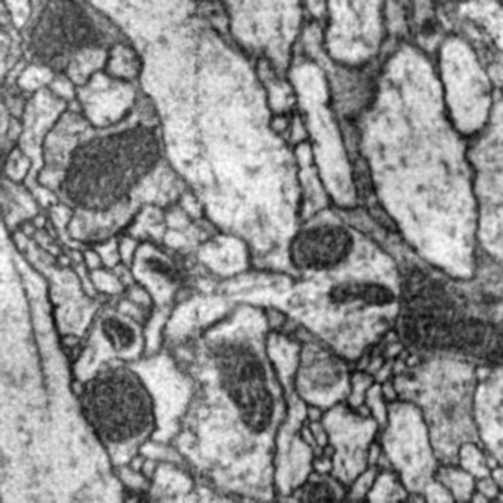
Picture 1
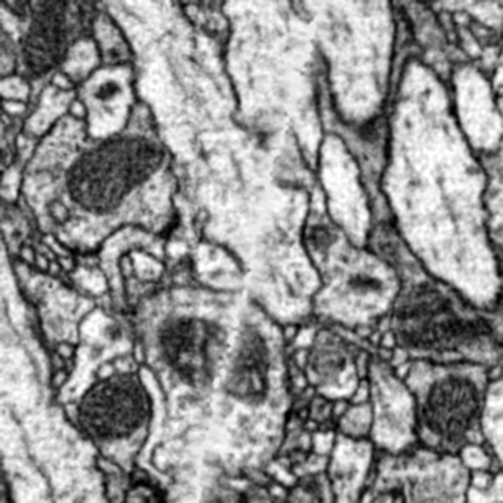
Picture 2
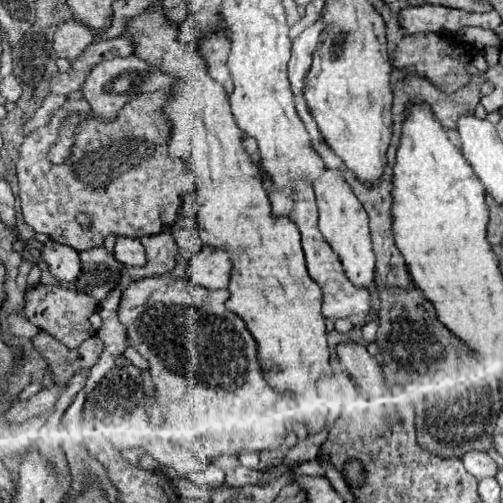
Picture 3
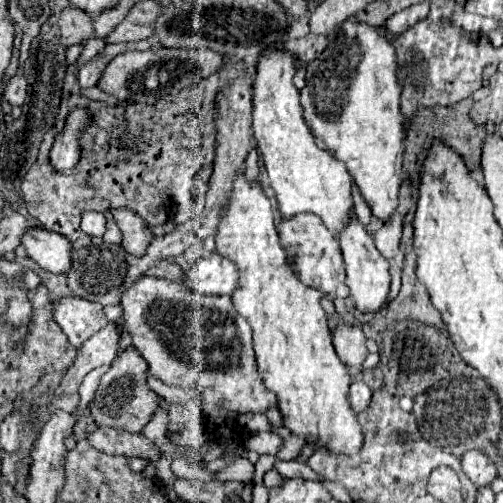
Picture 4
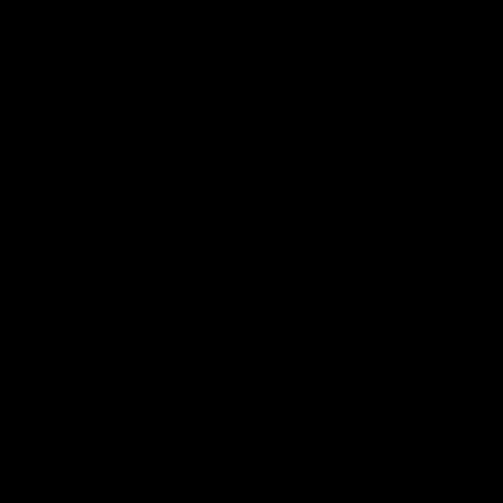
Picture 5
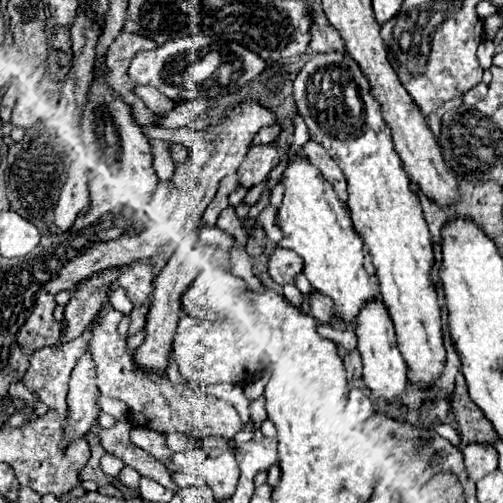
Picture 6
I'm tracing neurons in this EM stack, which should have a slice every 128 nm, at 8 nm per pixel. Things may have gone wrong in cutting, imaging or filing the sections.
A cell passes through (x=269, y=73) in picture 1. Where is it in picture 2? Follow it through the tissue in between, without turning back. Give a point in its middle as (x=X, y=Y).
(x=357, y=288)

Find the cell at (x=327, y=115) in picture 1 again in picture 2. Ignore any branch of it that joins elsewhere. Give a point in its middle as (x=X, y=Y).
(x=348, y=204)

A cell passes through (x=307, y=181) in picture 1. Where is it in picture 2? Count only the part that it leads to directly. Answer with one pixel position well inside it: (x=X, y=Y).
(x=306, y=117)

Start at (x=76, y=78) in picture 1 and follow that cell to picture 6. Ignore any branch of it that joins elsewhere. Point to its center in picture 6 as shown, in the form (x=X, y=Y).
(x=64, y=7)

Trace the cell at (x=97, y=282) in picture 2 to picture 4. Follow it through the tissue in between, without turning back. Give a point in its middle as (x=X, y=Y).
(x=54, y=253)

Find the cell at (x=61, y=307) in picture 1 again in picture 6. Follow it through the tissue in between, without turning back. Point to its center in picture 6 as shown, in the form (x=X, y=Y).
(x=152, y=402)

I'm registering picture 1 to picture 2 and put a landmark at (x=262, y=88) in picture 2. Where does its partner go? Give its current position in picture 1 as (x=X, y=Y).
(x=263, y=81)

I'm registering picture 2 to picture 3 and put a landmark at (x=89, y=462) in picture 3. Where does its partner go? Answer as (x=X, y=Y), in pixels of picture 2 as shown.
(x=82, y=471)

